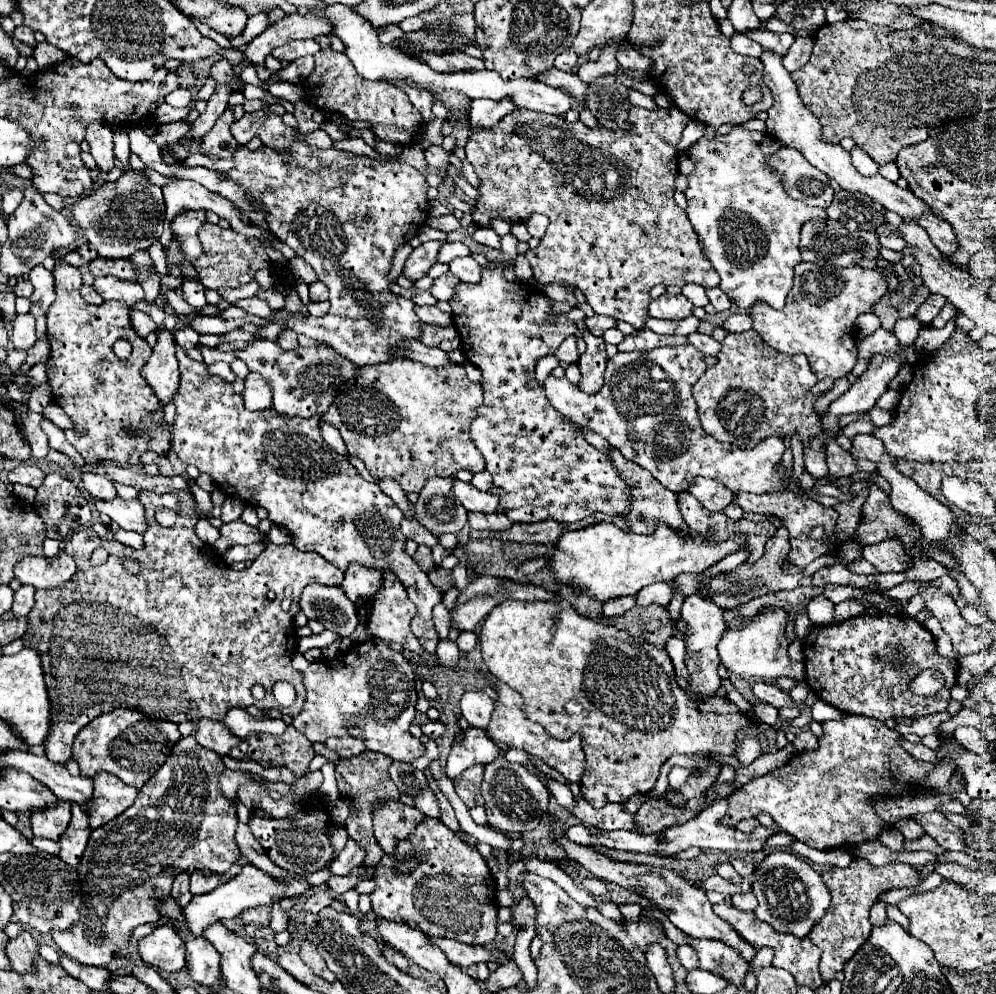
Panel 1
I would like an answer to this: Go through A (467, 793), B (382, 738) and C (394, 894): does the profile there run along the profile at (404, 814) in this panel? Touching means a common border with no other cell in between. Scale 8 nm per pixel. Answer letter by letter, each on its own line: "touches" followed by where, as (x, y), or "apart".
A: apart
B: apart
C: touches (413, 830)

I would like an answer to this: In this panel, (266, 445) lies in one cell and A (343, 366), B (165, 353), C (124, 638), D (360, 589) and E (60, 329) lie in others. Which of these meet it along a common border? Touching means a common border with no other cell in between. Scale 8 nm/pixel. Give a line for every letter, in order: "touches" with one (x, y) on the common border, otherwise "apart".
A: touches (292, 416)
B: touches (178, 370)
C: touches (319, 555)
D: touches (364, 565)
E: touches (172, 436)

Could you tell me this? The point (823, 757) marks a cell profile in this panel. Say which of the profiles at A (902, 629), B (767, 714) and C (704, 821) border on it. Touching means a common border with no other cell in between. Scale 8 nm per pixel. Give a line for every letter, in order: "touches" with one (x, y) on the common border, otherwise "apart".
A: touches (864, 715)
B: apart
C: touches (724, 815)

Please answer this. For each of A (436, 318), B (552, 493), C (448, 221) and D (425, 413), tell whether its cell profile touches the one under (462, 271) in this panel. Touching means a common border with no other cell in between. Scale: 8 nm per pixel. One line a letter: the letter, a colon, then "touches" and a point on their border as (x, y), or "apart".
A: apart
B: touches (474, 282)
C: apart
D: apart

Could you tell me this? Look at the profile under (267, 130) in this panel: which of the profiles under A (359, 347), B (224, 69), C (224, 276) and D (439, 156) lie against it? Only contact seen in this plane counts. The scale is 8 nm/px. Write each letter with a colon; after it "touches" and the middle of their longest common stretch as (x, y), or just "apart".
A: touches (279, 150)
B: apart
C: apart
D: apart

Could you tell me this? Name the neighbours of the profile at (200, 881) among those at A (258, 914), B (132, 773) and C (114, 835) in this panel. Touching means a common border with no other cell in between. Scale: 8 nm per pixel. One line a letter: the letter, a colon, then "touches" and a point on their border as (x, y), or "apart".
A: apart
B: apart
C: touches (221, 873)

